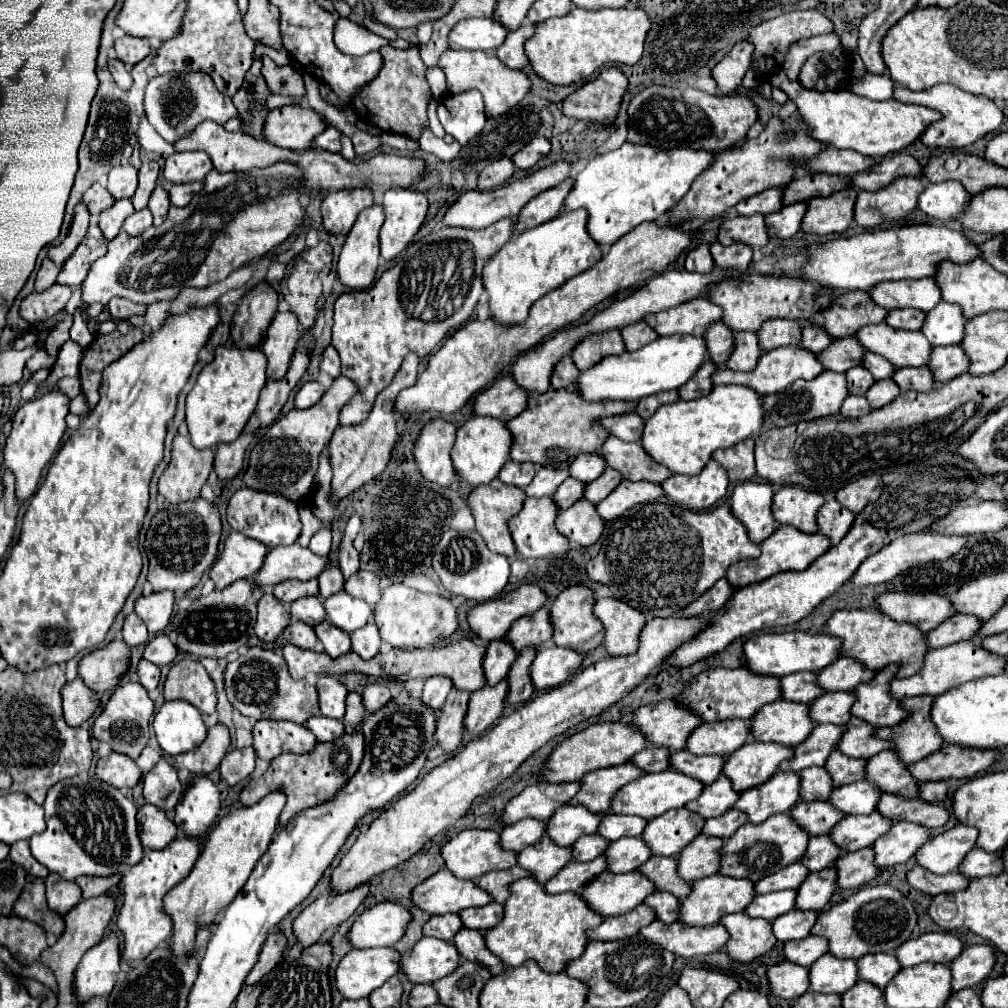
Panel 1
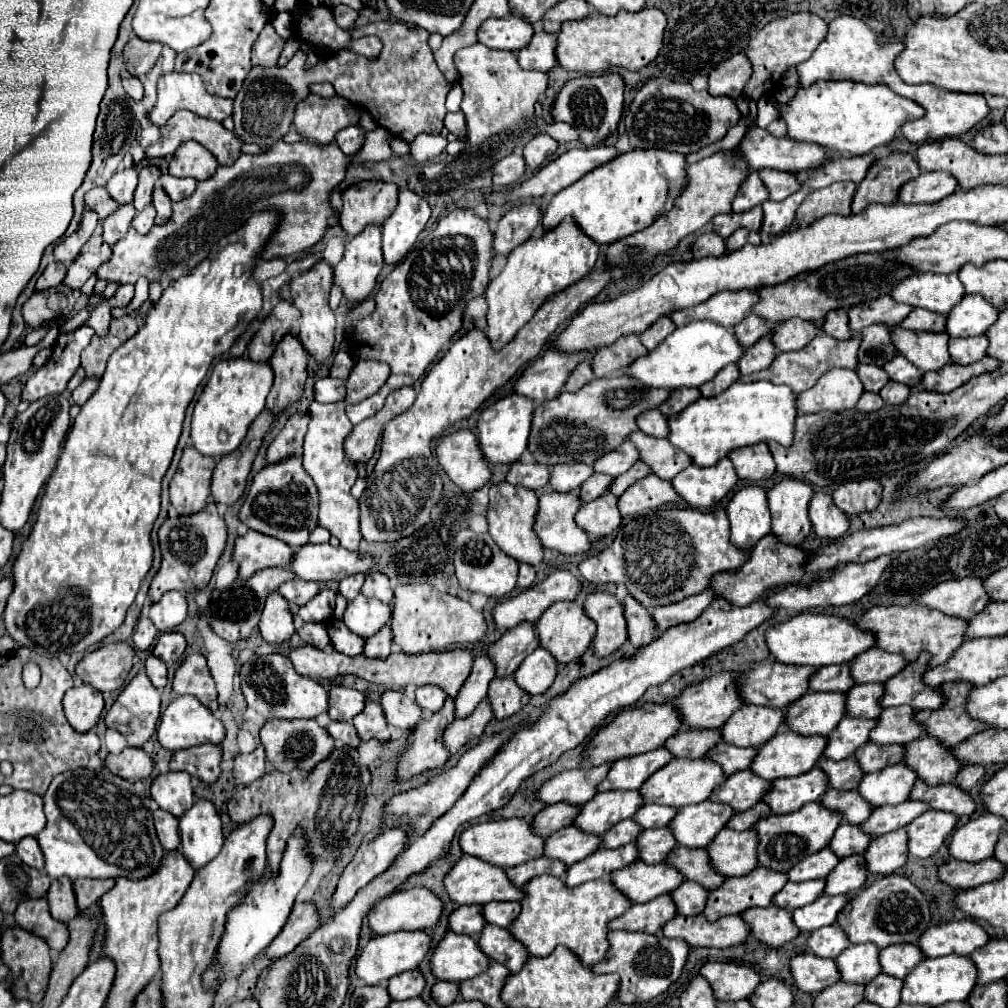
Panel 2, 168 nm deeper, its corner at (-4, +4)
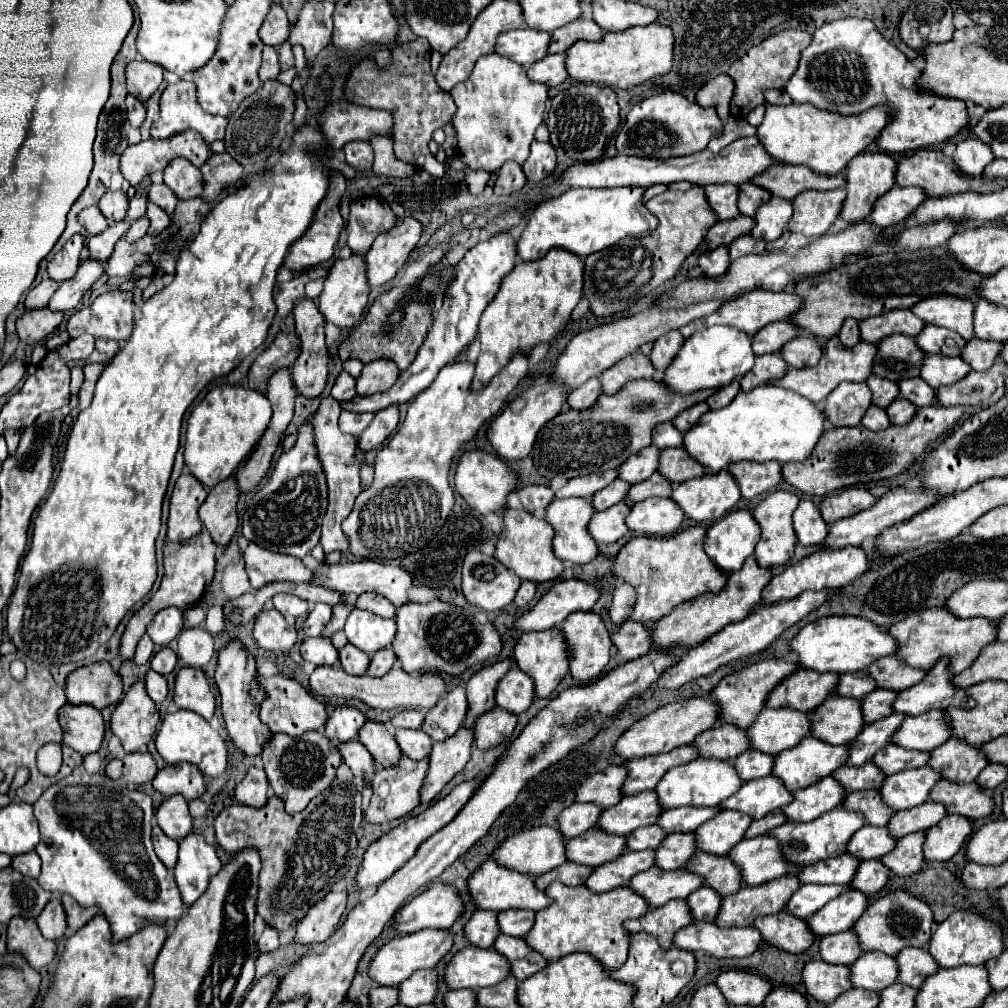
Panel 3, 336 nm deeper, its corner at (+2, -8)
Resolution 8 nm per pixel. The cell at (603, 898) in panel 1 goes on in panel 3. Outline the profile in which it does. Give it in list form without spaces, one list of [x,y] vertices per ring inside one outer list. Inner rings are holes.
[[[653,866],[653,868],[633,876],[633,880],[629,880],[627,886],[635,894],[645,898],[651,908],[657,908],[657,906],[667,904],[673,898],[687,898],[701,884],[703,884],[701,876],[685,872],[683,868],[665,872],[665,870],[659,870]]]

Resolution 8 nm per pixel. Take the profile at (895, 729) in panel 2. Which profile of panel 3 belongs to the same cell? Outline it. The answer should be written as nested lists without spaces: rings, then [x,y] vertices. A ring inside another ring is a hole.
[[[931,710],[921,716],[905,718],[901,728],[893,734],[891,744],[901,744],[901,748],[929,752],[949,738],[949,728],[943,720],[943,710]]]

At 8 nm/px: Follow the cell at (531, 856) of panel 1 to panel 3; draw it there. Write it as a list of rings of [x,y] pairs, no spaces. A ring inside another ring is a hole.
[[[589,828],[589,832],[565,840],[567,860],[593,868],[621,856],[623,852],[625,852],[625,836],[605,834],[597,828]]]

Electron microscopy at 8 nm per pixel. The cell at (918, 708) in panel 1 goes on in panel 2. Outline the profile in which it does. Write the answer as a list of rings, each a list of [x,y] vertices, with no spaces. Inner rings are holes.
[[[969,682],[943,684],[939,690],[947,696],[947,702],[939,710],[921,710],[917,714],[917,720],[927,728],[927,734],[943,738],[951,746],[957,746],[969,736],[987,728],[981,720],[967,716],[965,706],[973,690]]]

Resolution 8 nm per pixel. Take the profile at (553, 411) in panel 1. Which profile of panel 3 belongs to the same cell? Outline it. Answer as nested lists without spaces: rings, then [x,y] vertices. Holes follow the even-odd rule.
[[[635,380],[633,384],[627,384],[627,388],[621,388],[617,396],[601,394],[597,398],[597,404],[587,410],[573,410],[557,414],[553,420],[547,422],[545,428],[537,434],[531,458],[535,468],[541,476],[551,480],[553,476],[585,476],[593,472],[605,472],[619,468],[627,456],[643,450],[651,444],[651,430],[655,424],[673,420],[681,410],[703,402],[707,396],[711,396],[715,390],[701,390],[693,394],[673,394],[667,392],[661,384],[655,380]]]

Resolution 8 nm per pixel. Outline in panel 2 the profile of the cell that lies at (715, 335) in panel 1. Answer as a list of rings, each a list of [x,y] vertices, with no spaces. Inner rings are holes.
[[[755,312],[747,314],[747,318],[735,326],[735,334],[739,336],[739,340],[743,340],[743,344],[753,346],[759,338],[773,334],[773,324],[769,324],[767,320],[763,320],[761,316],[757,316]]]

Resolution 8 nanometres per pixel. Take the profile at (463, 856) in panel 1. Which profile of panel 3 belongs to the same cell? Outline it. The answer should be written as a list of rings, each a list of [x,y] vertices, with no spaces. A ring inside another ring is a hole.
[[[539,826],[517,832],[505,838],[491,854],[489,860],[517,868],[517,872],[533,872],[533,876],[549,872],[565,862],[563,836],[557,828]]]

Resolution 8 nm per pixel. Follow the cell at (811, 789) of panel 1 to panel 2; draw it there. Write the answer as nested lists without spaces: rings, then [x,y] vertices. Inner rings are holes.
[[[821,758],[819,768],[827,770],[829,786],[839,788],[839,790],[855,790],[859,786],[861,778],[865,776],[855,758],[847,758],[847,760],[839,760],[839,762],[829,760],[829,758]]]

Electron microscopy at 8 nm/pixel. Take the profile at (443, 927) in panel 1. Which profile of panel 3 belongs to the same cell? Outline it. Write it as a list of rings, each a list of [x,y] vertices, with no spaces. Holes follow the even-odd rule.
[[[477,910],[477,912],[473,912],[473,916],[465,924],[463,932],[465,932],[467,940],[473,946],[491,948],[493,940],[499,936],[497,914],[495,912],[489,912],[489,910]]]

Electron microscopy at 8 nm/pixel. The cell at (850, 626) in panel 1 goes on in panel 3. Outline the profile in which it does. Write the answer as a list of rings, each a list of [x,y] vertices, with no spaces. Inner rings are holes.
[[[929,608],[921,614],[909,614],[901,622],[891,624],[887,628],[887,632],[895,638],[895,642],[897,642],[895,654],[905,664],[909,664],[913,668],[927,670],[937,662],[937,658],[947,656],[951,674],[959,674],[965,668],[969,668],[973,664],[973,660],[977,658],[977,654],[981,652],[981,648],[995,640],[993,622],[983,620],[983,618],[963,620],[963,618],[953,616],[945,608]]]

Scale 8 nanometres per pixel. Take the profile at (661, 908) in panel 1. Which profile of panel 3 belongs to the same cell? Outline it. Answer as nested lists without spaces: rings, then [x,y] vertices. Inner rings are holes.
[[[701,886],[687,898],[687,906],[691,910],[693,920],[713,922],[719,912],[719,906],[721,906],[721,896],[717,892],[713,892],[711,888]]]

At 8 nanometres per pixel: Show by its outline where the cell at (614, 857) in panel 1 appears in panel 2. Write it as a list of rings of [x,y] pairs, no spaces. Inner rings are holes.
[[[655,828],[645,830],[643,836],[639,836],[637,844],[639,844],[639,858],[643,862],[659,864],[665,862],[669,852],[677,846],[677,840],[671,834],[671,828]]]

